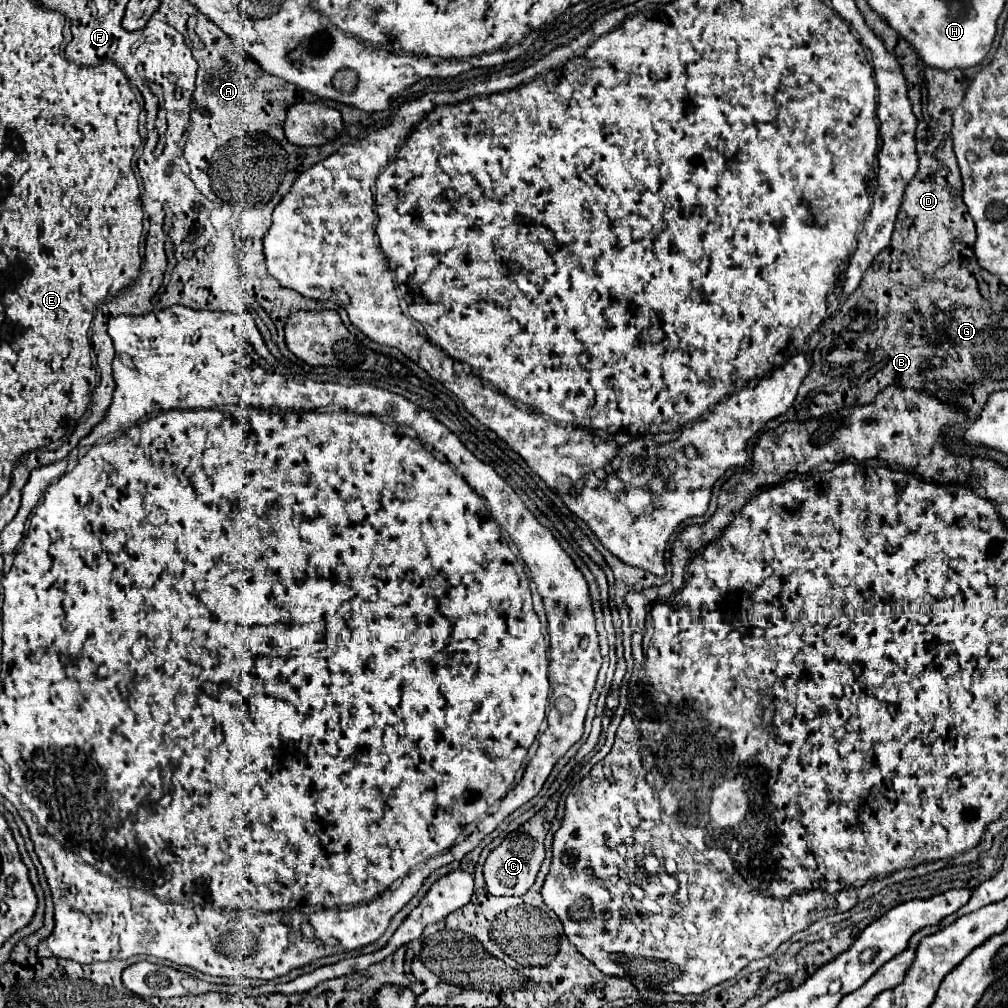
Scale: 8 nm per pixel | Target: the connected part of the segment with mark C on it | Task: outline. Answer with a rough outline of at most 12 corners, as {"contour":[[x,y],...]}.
{"contour":[[560,794],[484,864],[492,896],[524,896],[544,860]]}

